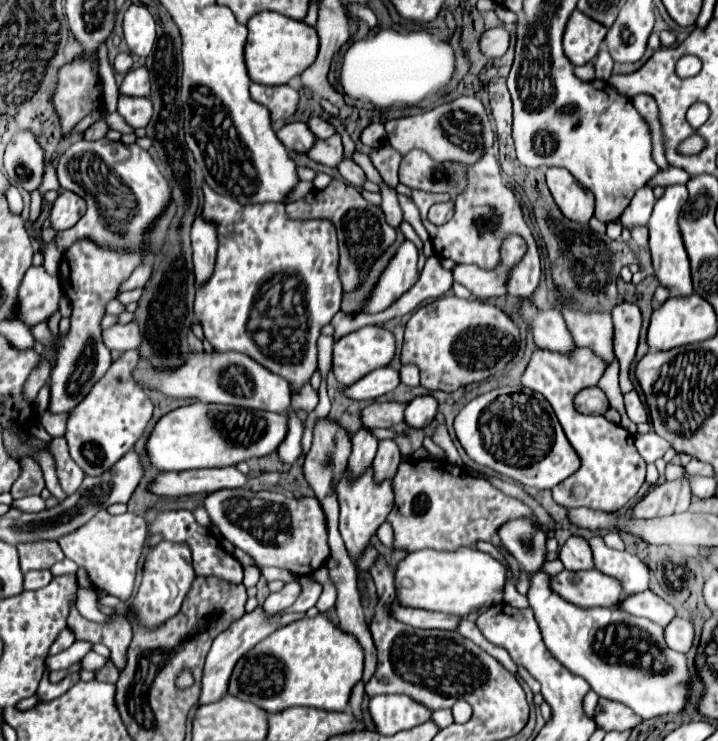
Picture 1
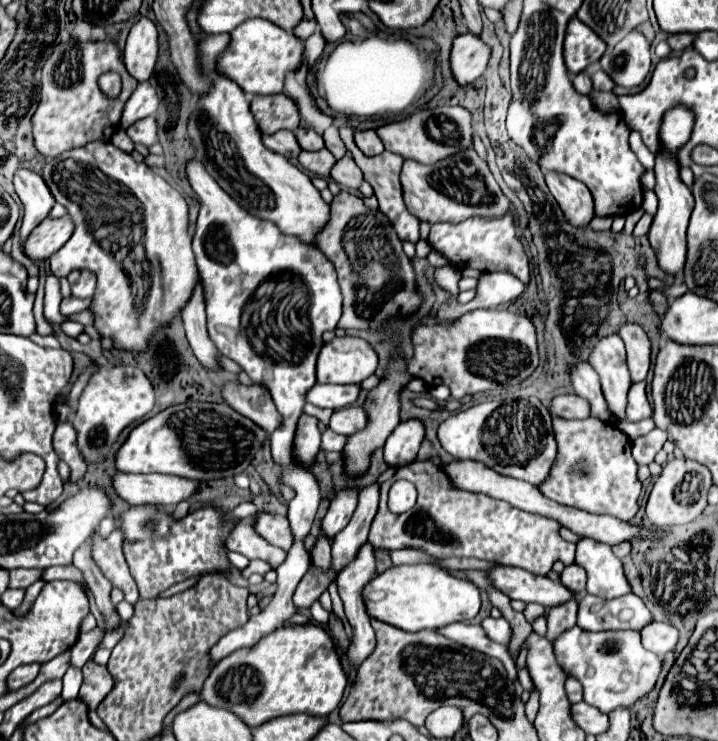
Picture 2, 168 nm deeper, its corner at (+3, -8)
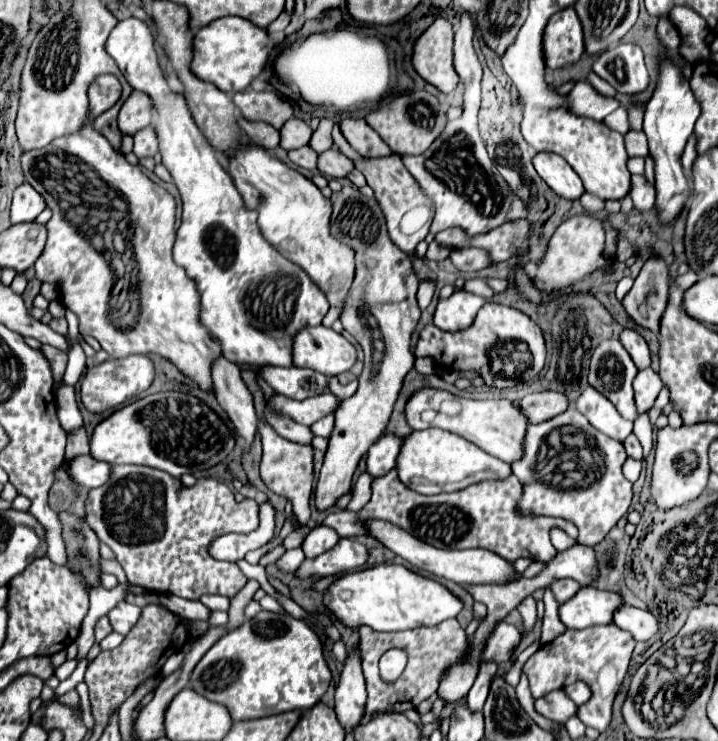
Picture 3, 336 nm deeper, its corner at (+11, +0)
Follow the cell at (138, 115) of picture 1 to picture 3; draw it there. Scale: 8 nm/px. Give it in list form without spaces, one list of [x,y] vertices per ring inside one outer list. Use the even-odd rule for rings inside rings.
[[[153,126],[143,128],[141,132],[135,132],[133,140],[135,140],[133,152],[137,154],[137,158],[153,156],[153,154],[157,152],[157,148],[159,148],[159,144],[157,144],[157,134],[155,134],[155,128],[153,128]]]

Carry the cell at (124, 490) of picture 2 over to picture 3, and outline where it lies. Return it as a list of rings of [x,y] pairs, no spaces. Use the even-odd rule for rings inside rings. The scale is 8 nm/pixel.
[[[79,456],[69,466],[69,472],[73,472],[71,476],[79,484],[83,484],[87,488],[99,488],[101,484],[105,484],[105,480],[109,480],[111,466],[105,462],[93,460],[93,456]]]

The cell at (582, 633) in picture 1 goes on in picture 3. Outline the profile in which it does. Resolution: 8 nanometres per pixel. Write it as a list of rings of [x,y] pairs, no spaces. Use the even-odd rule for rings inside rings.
[[[575,682],[575,684],[565,686],[565,692],[567,692],[567,696],[569,696],[577,706],[585,704],[585,700],[589,700],[589,696],[591,696],[589,686],[583,684],[583,682]]]

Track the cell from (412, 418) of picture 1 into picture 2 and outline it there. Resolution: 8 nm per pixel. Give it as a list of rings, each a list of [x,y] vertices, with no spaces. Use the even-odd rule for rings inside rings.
[[[419,420],[401,422],[385,442],[385,448],[383,448],[385,462],[391,468],[401,468],[413,462],[417,458],[423,436],[425,436],[425,430]]]

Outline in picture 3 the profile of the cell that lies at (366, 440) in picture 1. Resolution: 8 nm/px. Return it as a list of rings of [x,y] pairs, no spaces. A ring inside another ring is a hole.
[[[317,524],[305,538],[303,542],[303,552],[307,558],[315,558],[319,554],[323,554],[325,550],[333,548],[333,544],[337,544],[339,540],[339,534],[331,528],[331,526],[325,526],[325,524]]]

